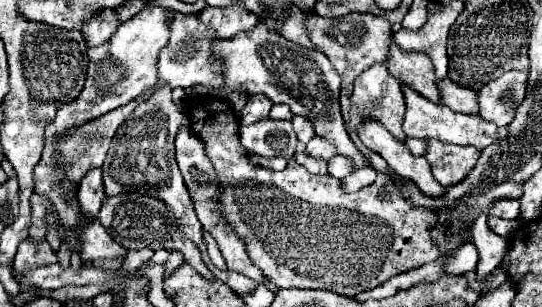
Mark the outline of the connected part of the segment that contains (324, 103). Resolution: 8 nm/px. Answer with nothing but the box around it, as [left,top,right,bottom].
[213,21,377,193]

